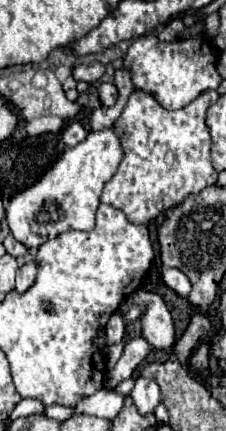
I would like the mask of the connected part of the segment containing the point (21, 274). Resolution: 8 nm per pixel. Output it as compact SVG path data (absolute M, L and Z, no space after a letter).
M28 262L24 266L18 268L18 274L16 274L16 290L22 294L26 292L36 280L36 264L34 262Z

